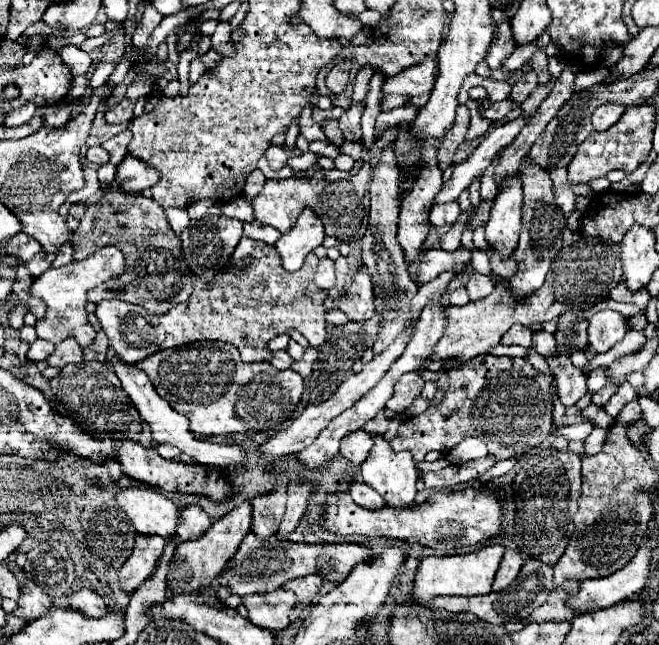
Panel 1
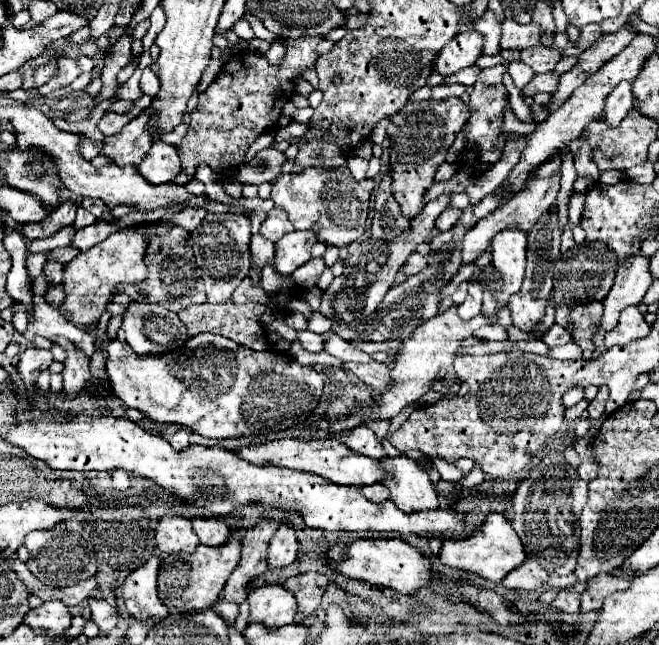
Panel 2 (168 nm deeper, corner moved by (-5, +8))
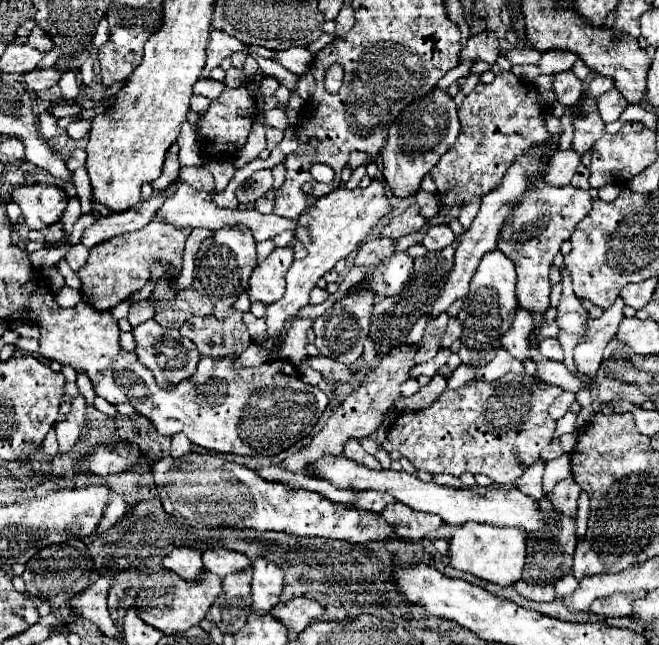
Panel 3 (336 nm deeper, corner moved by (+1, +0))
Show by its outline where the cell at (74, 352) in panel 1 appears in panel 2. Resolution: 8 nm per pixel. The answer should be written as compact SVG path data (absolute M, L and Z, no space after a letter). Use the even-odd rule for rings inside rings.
M53 336L50 340L58 343L64 348L64 352L66 352L66 360L62 362L64 364L64 370L62 370L64 392L74 396L74 394L78 394L84 388L86 380L90 378L88 358L84 356L84 352L80 348L76 348L72 342L69 342L63 336Z

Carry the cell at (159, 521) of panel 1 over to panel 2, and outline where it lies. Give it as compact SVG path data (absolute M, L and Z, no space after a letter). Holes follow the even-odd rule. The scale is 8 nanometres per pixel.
M168 512L166 516L156 520L156 544L158 544L158 552L162 554L178 554L178 552L186 552L192 554L196 544L200 542L190 526L190 520L184 516L176 516L172 512Z

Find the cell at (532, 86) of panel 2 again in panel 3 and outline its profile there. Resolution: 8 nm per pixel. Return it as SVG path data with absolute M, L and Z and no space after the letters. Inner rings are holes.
M572 70L556 74L554 94L560 104L574 106L578 102L578 98L584 94L584 82L580 78L576 78L576 74Z

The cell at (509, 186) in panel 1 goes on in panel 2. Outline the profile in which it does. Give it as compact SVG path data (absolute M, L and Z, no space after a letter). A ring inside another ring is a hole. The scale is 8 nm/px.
M512 226L510 230L498 232L492 240L492 264L484 272L484 280L488 288L484 290L484 304L482 312L488 314L492 322L496 320L496 308L508 304L508 298L520 290L522 280L524 280L524 270L526 270L526 234L520 230L520 226Z

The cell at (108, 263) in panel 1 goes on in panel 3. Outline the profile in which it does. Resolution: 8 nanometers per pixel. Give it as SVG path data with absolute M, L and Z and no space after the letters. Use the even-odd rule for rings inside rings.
M154 218L138 232L120 234L90 248L88 262L78 272L82 280L82 294L94 308L112 310L120 302L128 300L134 292L138 292L150 280L150 272L156 262L164 264L168 274L180 274L184 242L190 236L190 232L192 228L176 228L168 222Z

